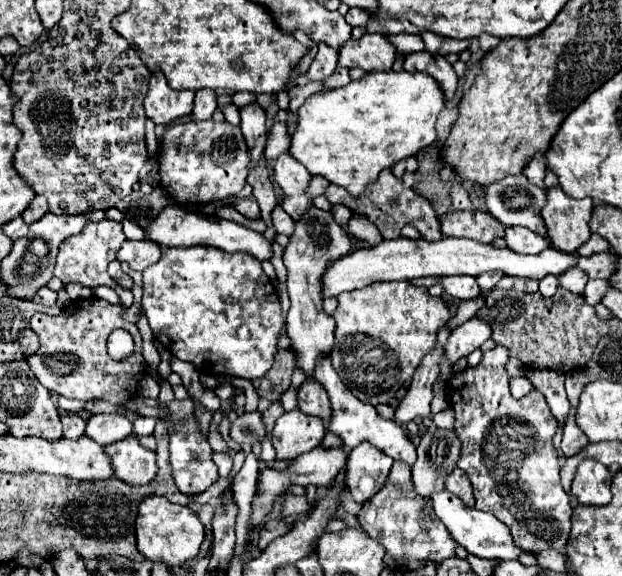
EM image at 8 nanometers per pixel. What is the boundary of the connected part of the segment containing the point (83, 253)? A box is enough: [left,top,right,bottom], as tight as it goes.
[54,220,133,308]

